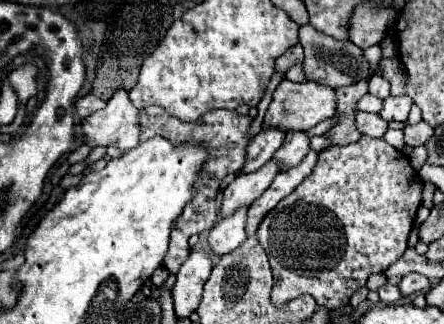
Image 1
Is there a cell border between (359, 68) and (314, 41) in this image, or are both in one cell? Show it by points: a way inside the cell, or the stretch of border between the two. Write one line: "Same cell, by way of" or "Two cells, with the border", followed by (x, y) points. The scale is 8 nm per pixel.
Same cell, by way of (335, 60)

